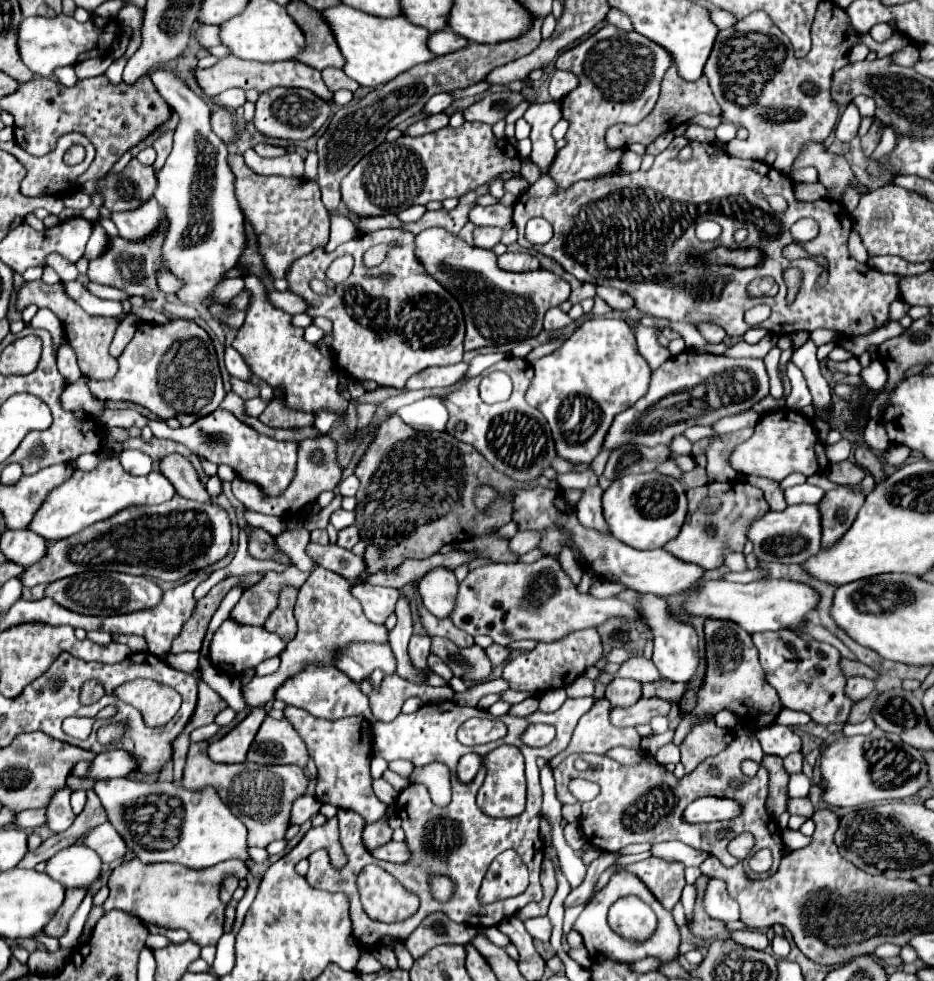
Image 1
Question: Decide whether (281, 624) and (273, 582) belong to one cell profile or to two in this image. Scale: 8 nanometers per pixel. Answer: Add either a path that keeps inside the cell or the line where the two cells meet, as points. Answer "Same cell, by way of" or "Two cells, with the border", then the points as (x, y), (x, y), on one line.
Two cells, with the border (263, 626), (270, 617), (270, 614), (276, 611), (280, 592), (288, 586), (296, 587), (298, 590)

